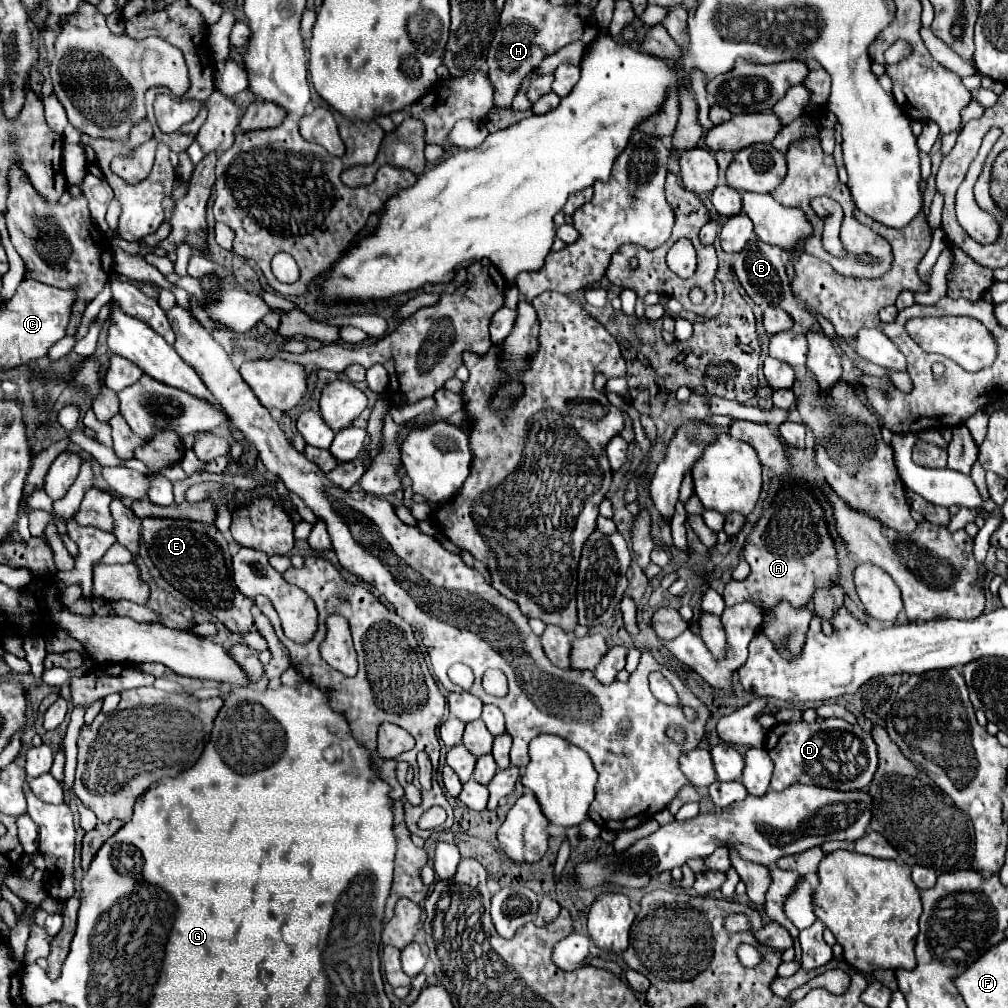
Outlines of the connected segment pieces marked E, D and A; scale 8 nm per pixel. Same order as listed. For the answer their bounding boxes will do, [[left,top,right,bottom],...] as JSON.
[[141,519,253,633],[765,719,879,791],[723,485,839,609]]

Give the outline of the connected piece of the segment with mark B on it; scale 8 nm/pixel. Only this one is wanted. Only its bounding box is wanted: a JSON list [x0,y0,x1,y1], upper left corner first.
[733,239,821,331]

